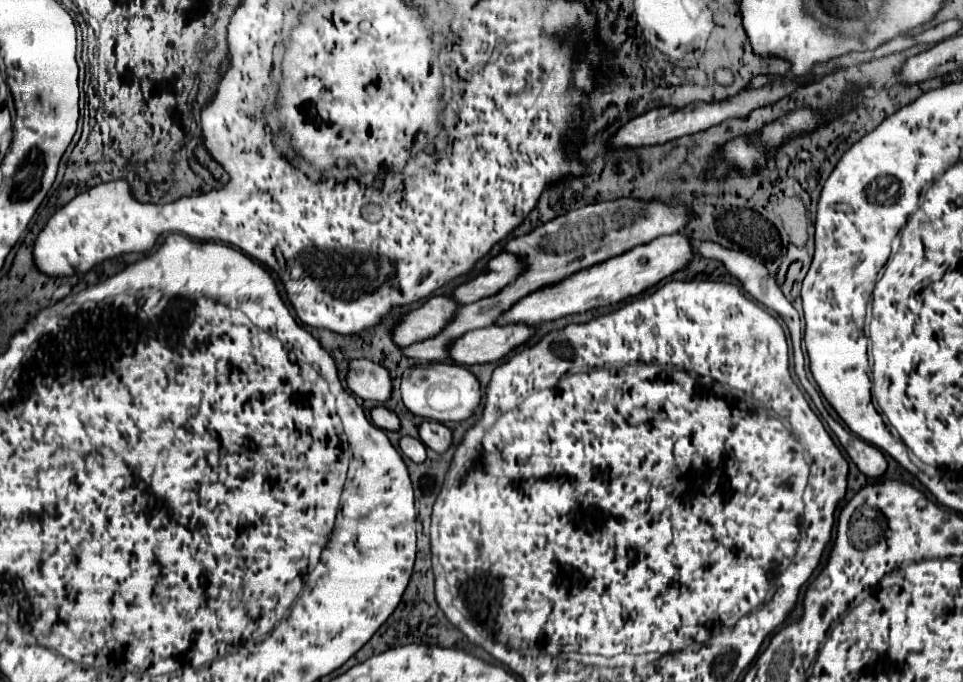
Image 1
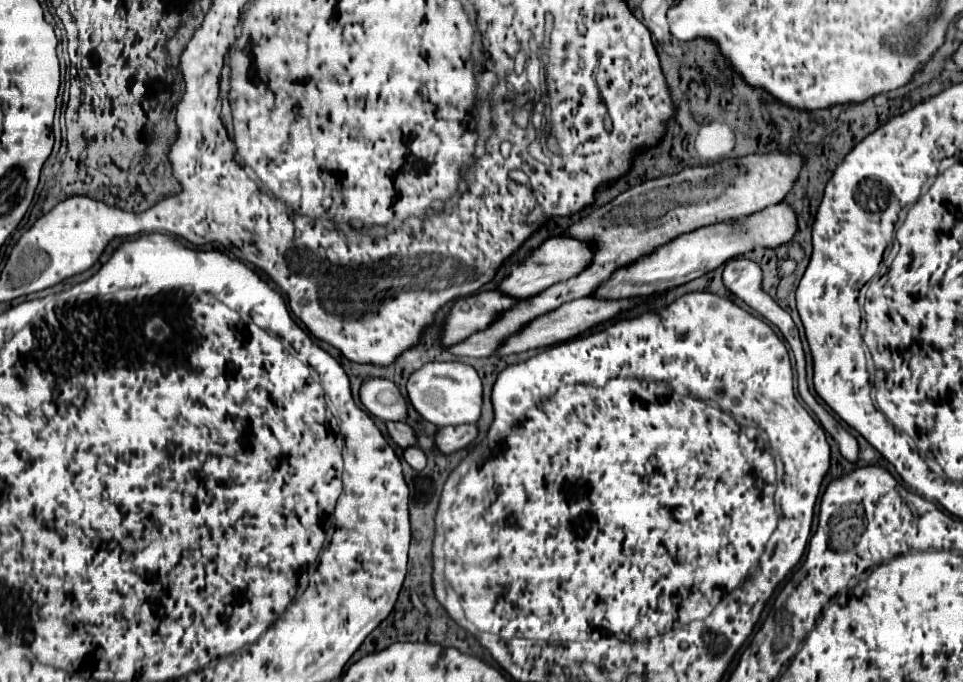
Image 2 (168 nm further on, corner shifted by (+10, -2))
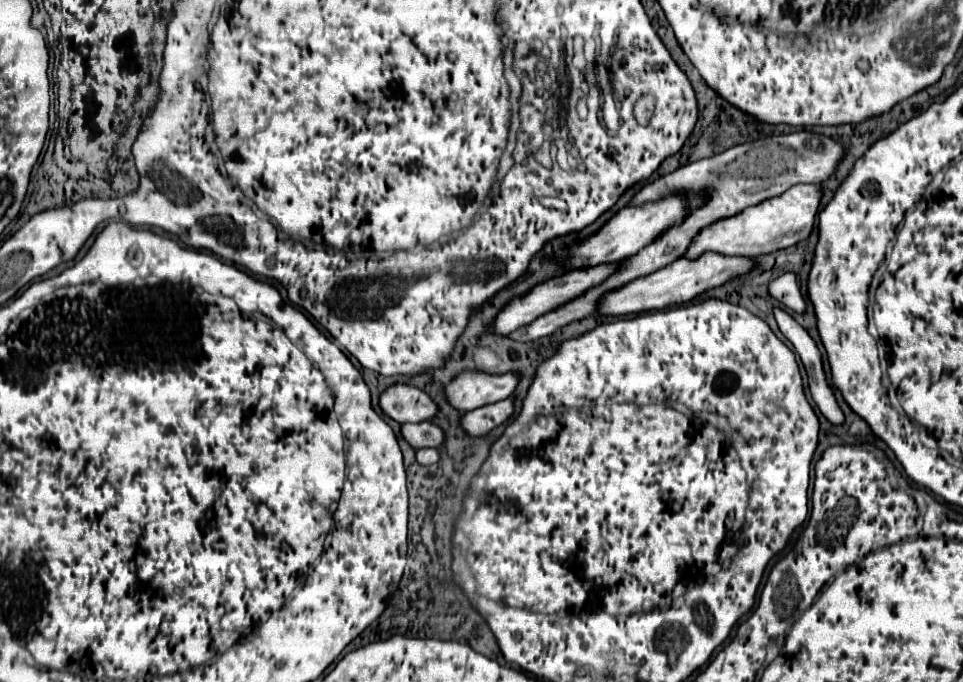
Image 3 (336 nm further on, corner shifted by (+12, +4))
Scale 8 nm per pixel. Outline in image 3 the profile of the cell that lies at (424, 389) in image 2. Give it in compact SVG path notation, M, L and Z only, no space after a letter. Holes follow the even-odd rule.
M478 371L460 373L456 379L444 385L448 403L460 411L472 411L486 403L496 403L510 397L520 381L518 371L504 375L488 375Z

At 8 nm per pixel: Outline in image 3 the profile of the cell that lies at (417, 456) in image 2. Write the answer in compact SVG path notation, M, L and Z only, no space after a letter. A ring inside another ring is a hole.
M418 449L416 459L422 465L432 465L432 463L436 463L440 459L440 453L438 453L438 449Z

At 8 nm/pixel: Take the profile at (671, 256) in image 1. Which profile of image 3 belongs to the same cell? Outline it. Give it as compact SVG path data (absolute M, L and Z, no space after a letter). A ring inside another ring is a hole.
M794 185L786 193L774 199L766 199L760 205L748 207L746 211L738 213L736 217L722 219L706 229L700 231L700 235L694 239L694 243L688 247L686 257L694 259L696 255L702 255L706 251L720 251L724 255L748 255L748 257L760 257L778 249L792 247L804 239L810 237L814 229L816 211L822 199L822 187L820 185Z

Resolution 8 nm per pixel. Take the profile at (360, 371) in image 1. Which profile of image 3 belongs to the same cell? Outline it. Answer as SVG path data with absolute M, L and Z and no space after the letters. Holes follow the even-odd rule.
M408 385L388 387L380 395L382 411L394 421L402 423L420 423L432 421L438 413L438 405L424 391Z

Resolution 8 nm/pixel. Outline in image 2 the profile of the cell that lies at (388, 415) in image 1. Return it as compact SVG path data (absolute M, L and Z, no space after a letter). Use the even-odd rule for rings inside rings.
M388 421L388 423L386 423L386 429L388 429L388 435L392 437L392 441L394 441L396 445L400 445L402 449L408 447L408 445L414 445L414 441L416 441L414 431L412 431L406 423L402 423L402 421L396 421L396 423Z

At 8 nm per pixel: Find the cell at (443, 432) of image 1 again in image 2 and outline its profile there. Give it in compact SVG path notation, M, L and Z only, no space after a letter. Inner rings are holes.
M458 425L458 427L440 427L434 435L436 449L444 455L458 451L466 447L470 441L474 441L478 429L476 425Z

